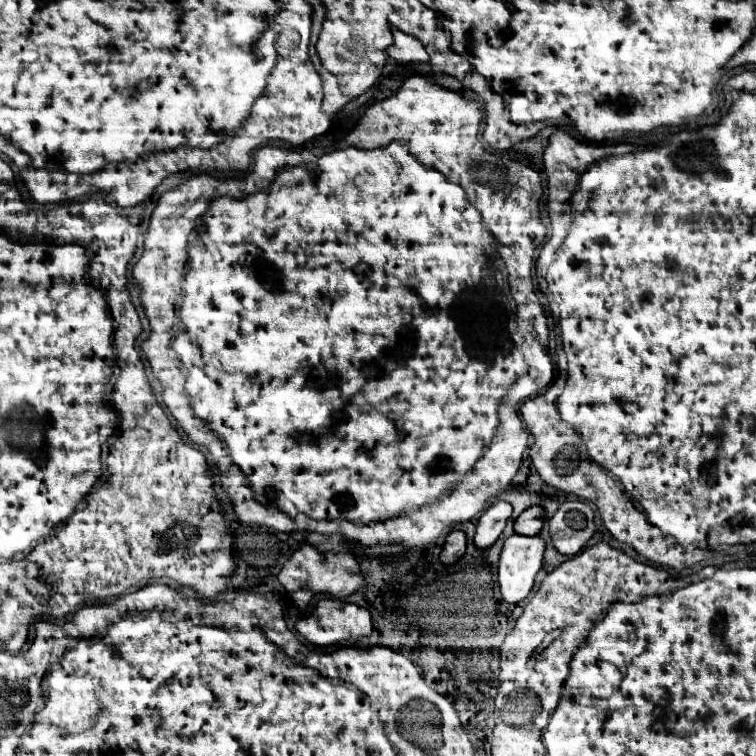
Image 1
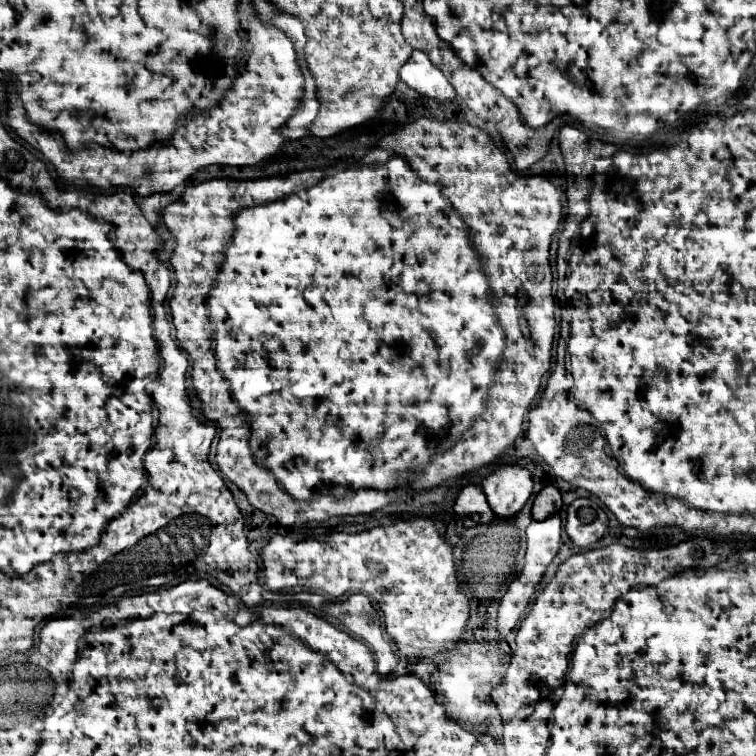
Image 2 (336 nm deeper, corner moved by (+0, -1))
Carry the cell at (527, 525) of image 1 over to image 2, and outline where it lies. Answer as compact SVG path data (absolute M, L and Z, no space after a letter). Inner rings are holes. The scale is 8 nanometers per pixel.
M547 485L547 487L543 487L543 489L537 493L537 497L535 497L535 501L533 501L531 515L533 515L535 521L543 521L543 519L547 519L549 515L561 511L561 505L563 505L563 503L561 503L561 493L559 493L559 489L557 489L555 485Z

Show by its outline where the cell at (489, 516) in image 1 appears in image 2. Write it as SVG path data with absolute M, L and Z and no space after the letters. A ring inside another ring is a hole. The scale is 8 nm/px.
M509 465L499 467L495 473L485 477L481 487L491 511L501 519L509 519L515 517L527 503L533 481L527 469Z

